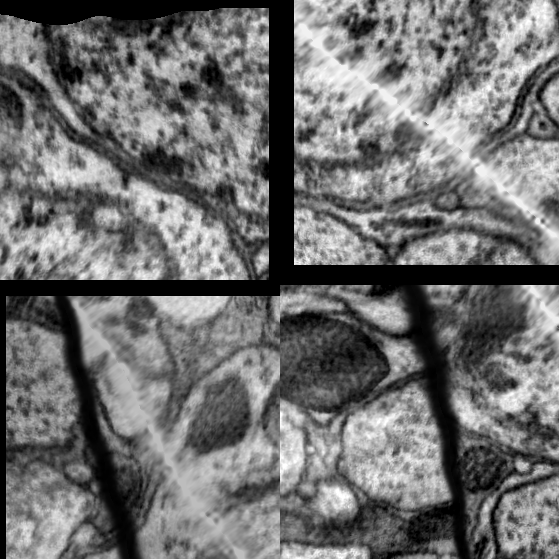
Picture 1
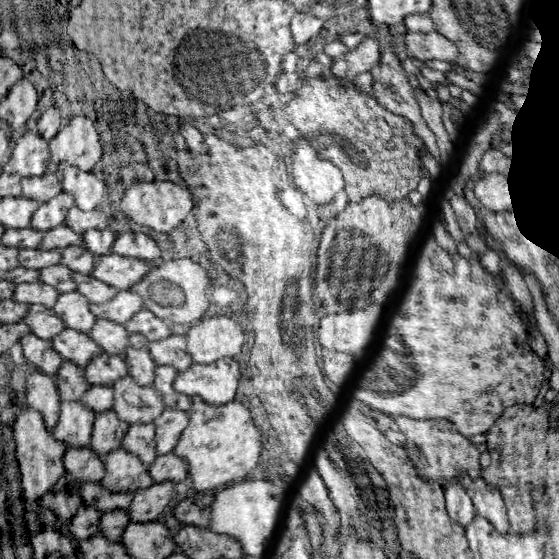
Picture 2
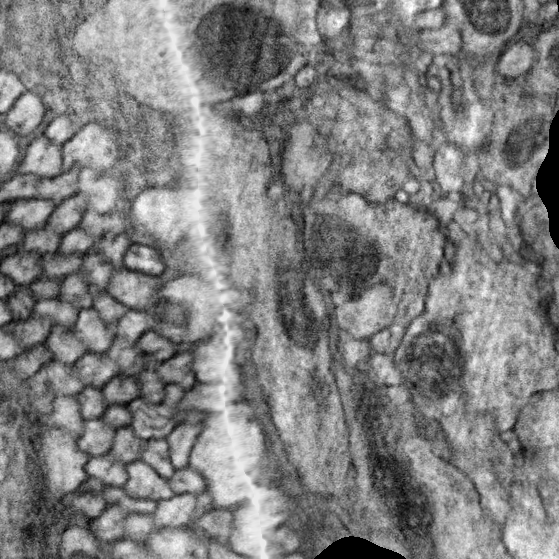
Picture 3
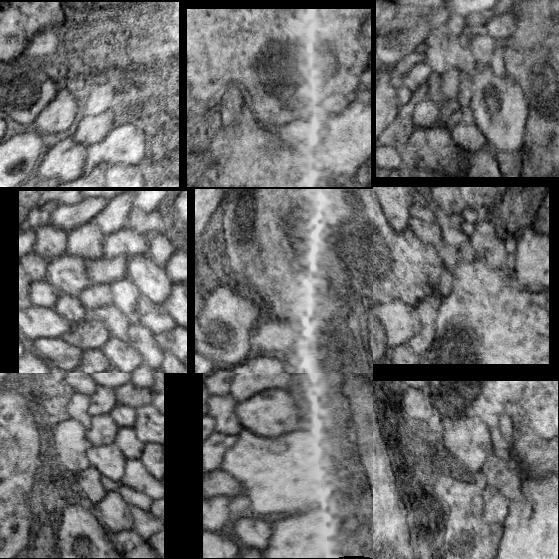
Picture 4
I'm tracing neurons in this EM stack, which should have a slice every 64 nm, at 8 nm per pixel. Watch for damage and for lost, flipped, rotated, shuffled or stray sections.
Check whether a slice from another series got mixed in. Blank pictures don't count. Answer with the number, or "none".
1

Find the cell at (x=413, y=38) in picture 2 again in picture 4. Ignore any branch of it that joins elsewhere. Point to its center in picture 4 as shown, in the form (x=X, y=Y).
(x=499, y=25)

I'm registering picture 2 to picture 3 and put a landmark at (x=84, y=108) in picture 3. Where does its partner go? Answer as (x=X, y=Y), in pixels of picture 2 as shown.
(x=77, y=97)

